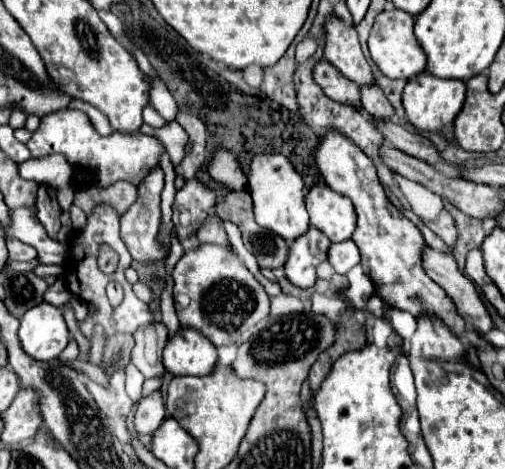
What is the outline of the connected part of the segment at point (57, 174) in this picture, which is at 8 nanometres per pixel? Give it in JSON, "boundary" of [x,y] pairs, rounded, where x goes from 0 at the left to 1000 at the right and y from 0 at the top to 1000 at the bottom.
{"boundary":[[[99,330],[87,339],[55,339],[36,352],[36,369],[44,382],[95,390],[107,403],[123,450],[139,450],[139,437],[147,424],[147,407],[139,399],[143,360],[135,356],[135,343],[123,330]]]}

